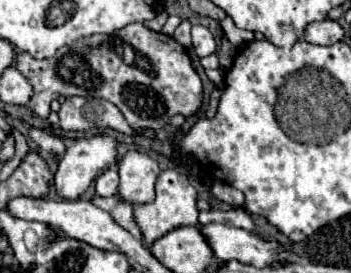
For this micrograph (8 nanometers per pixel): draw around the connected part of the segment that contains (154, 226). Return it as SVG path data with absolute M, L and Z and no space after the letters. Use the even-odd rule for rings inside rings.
M163 170L157 178L155 184L155 200L147 202L147 204L135 204L133 212L135 212L135 220L143 232L145 244L153 244L157 238L161 238L163 234L181 228L181 226L197 226L197 190L191 186L191 182L187 180L185 174L177 172L177 170Z

